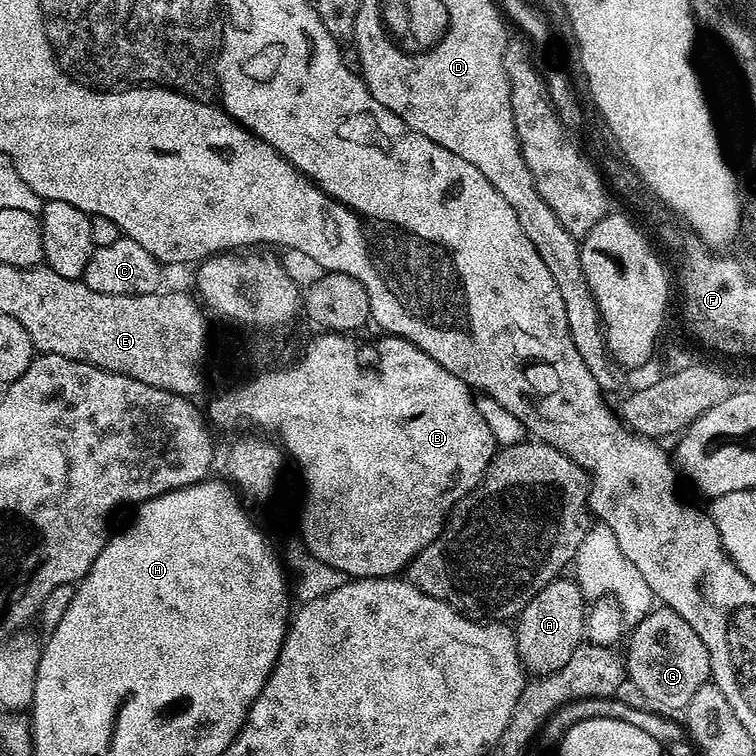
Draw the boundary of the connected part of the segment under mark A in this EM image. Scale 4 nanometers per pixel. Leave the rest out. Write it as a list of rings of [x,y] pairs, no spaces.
[[[575,579],[551,580],[514,620],[516,649],[525,669],[537,677],[562,670],[586,636],[586,597]]]

